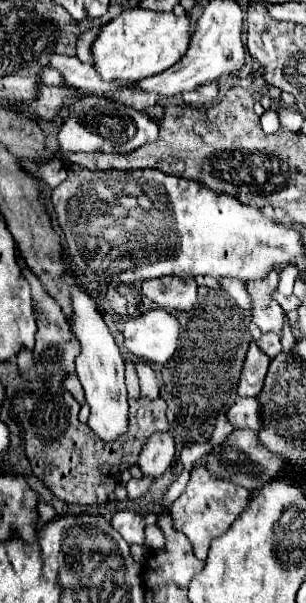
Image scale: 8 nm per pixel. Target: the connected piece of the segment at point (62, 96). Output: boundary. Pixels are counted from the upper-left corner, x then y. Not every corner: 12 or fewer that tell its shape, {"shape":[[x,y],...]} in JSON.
{"shape":[[40,86],[38,100],[30,104],[40,118],[56,118],[66,104],[66,86]]}

